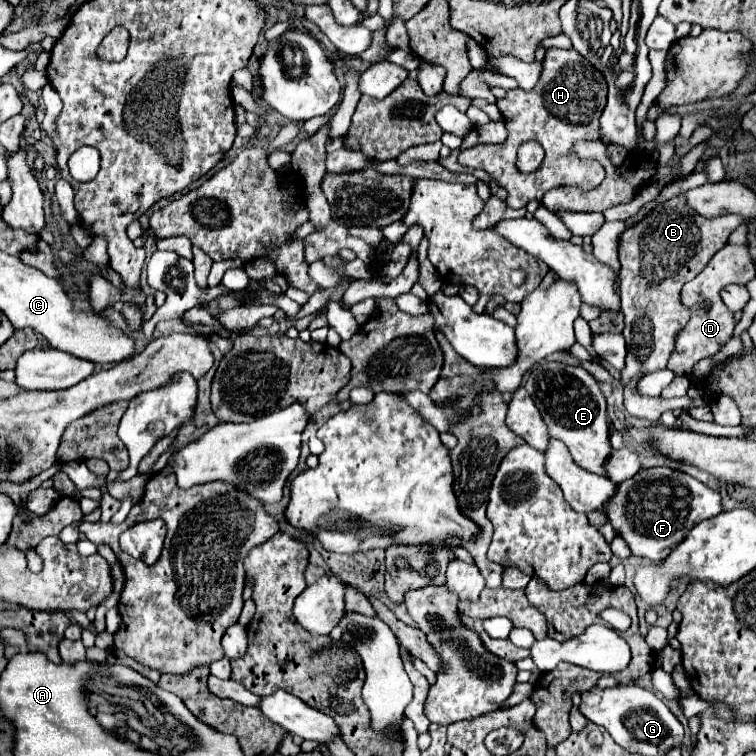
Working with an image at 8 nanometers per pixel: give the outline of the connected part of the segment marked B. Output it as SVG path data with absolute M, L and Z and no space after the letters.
M678 195L654 211L638 225L624 231L620 239L620 299L624 313L624 339L628 345L626 365L620 371L620 381L626 385L640 373L664 369L674 349L676 333L686 327L692 313L680 301L684 283L694 279L710 261L710 257L726 245L732 231L740 227L740 215L722 215L714 219L700 217L688 209L684 195Z

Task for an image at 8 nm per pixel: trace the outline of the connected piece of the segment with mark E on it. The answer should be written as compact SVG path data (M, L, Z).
M544 361L530 371L524 389L530 393L536 407L540 409L542 419L548 425L548 433L568 447L574 463L592 473L606 475L602 465L612 453L612 447L608 435L606 399L600 391L598 381L584 367Z

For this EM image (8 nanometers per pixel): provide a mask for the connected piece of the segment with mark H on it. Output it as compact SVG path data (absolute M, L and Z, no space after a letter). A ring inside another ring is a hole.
M548 49L544 55L544 61L542 61L542 73L540 73L536 87L530 91L525 91L520 87L510 89L510 91L506 91L506 97L496 101L496 105L504 117L506 129L508 129L508 139L498 145L480 144L470 147L460 153L458 161L464 167L486 171L492 177L492 181L496 181L502 189L508 191L506 203L512 209L526 207L526 203L532 199L542 199L544 193L548 193L554 187L572 185L578 189L594 189L604 179L604 167L596 161L578 159L572 151L572 145L578 139L598 139L598 119L600 119L600 113L604 111L604 105L606 105L606 93L608 93L608 89L606 89L604 75L588 59L584 59L576 49ZM526 141L538 141L546 151L542 165L532 173L520 173L520 169L516 167L518 147Z

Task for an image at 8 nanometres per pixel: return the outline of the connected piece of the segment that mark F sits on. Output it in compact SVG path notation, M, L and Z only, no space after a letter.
M654 467L642 469L636 473L636 477L622 481L616 497L612 497L612 505L604 509L604 515L614 531L628 543L632 555L658 563L668 557L668 553L700 519L710 519L720 511L720 495L714 489L696 481L684 471L672 467Z

